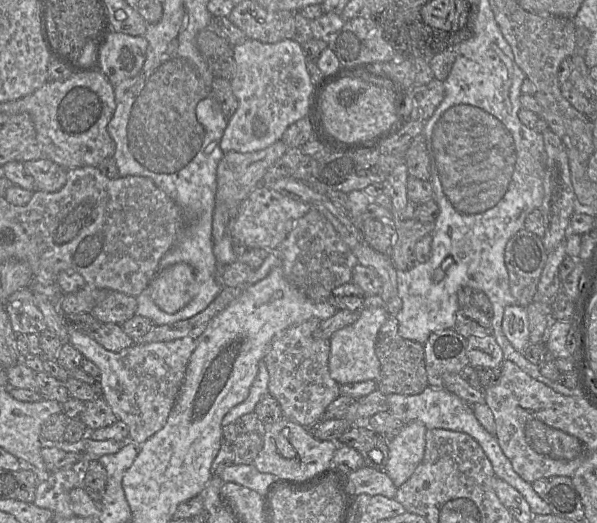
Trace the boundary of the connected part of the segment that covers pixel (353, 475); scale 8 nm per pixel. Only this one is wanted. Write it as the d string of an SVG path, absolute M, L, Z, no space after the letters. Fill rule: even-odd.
M367 466L351 472L348 477L339 478L348 494L354 498L361 494L369 494L395 499L398 490L385 471Z

